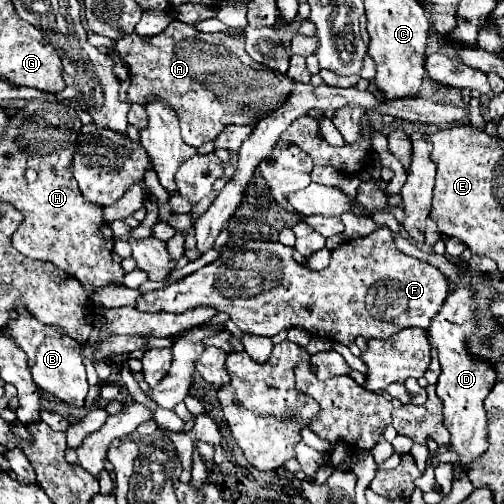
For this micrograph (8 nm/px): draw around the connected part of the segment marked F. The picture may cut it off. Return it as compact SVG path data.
M379 226L375 232L363 238L353 238L343 242L331 254L331 264L319 272L309 270L299 262L295 262L293 252L295 252L293 246L285 246L281 242L271 242L271 240L245 242L241 246L223 252L215 262L203 266L195 274L189 274L173 282L171 286L155 292L145 292L139 298L137 308L145 312L185 312L197 306L209 306L227 312L243 332L275 336L283 328L301 326L317 338L325 340L329 338L331 342L351 346L357 336L371 340L371 338L393 336L395 332L409 326L429 328L439 308L443 306L443 300L449 294L447 276L439 268L403 254L395 246L395 238L389 226Z

